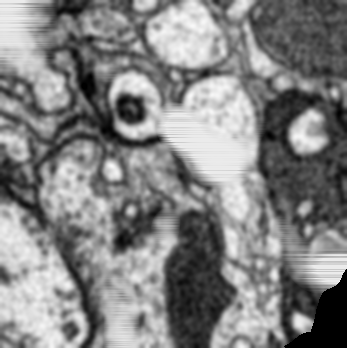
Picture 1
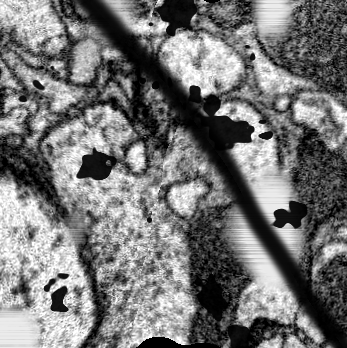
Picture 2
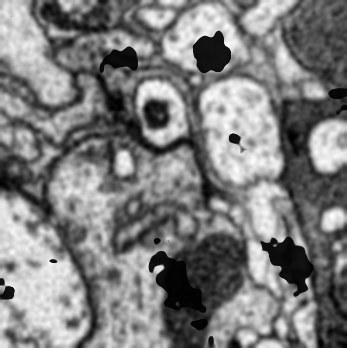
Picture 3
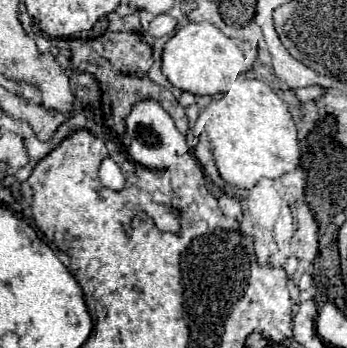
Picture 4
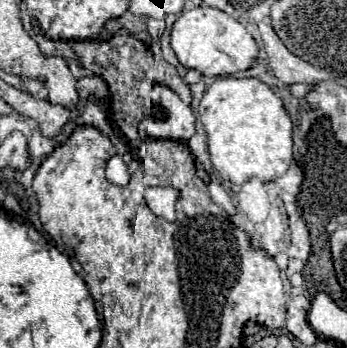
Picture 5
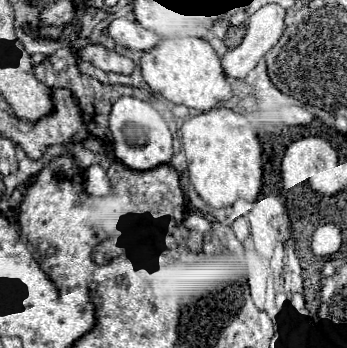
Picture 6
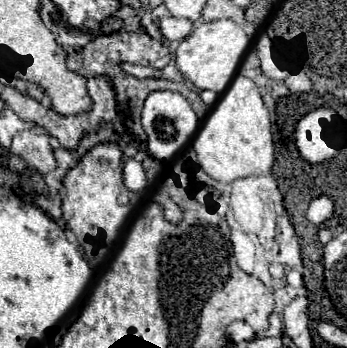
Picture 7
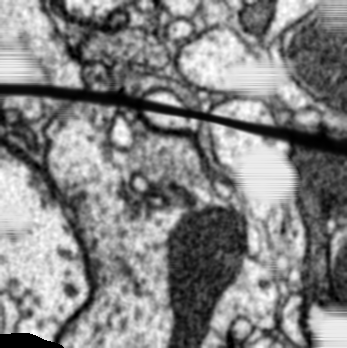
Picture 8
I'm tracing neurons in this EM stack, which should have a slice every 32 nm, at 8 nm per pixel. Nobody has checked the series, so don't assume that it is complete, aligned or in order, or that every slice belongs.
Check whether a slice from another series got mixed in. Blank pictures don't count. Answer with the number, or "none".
none

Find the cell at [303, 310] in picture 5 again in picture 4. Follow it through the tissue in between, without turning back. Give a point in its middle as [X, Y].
[306, 335]

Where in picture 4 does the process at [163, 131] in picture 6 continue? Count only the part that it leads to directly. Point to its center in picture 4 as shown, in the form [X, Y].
[155, 142]

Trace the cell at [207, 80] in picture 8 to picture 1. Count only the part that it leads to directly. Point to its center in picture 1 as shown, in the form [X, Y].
[186, 35]

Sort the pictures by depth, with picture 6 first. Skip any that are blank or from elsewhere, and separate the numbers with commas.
6, 3, 7, 1, 8, 4, 5, 2

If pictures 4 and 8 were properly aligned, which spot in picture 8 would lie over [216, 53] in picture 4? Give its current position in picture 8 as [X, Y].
[234, 60]

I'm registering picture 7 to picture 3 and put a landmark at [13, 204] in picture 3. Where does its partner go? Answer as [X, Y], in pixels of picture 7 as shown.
[29, 220]

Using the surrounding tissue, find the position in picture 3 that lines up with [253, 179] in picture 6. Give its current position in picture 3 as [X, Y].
[275, 156]

